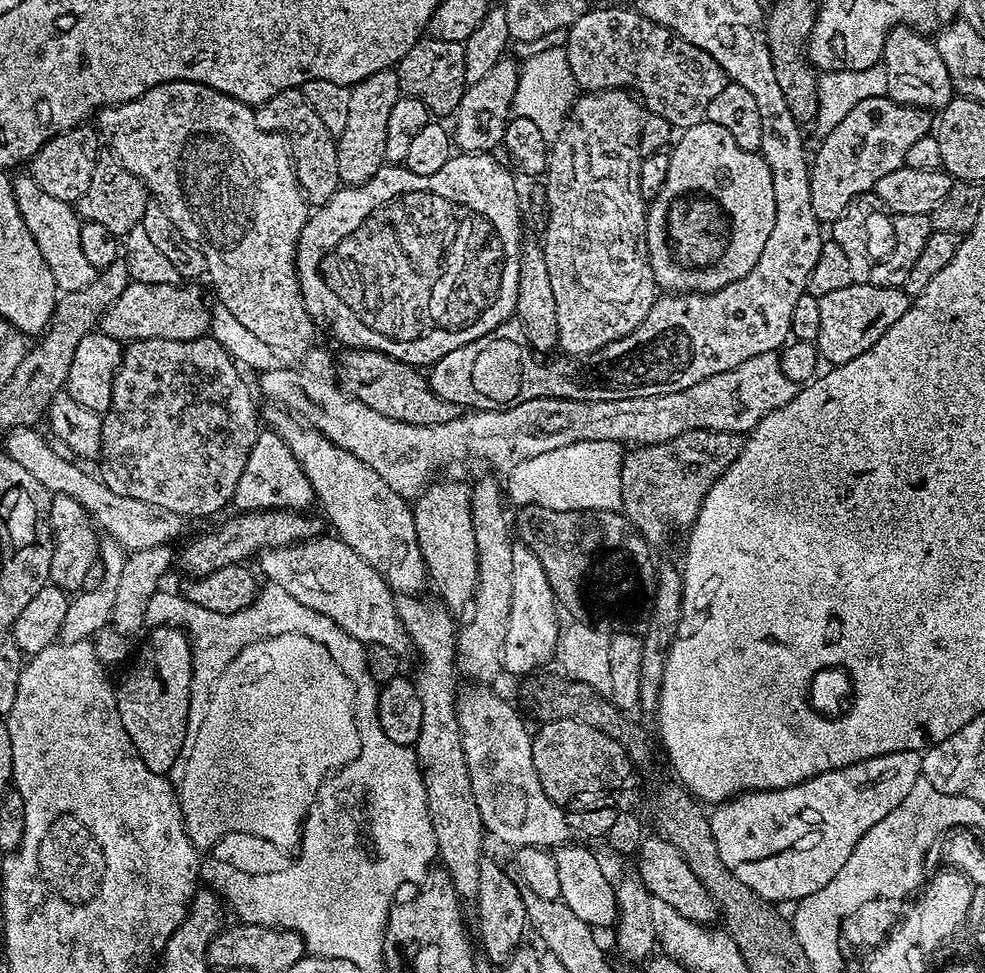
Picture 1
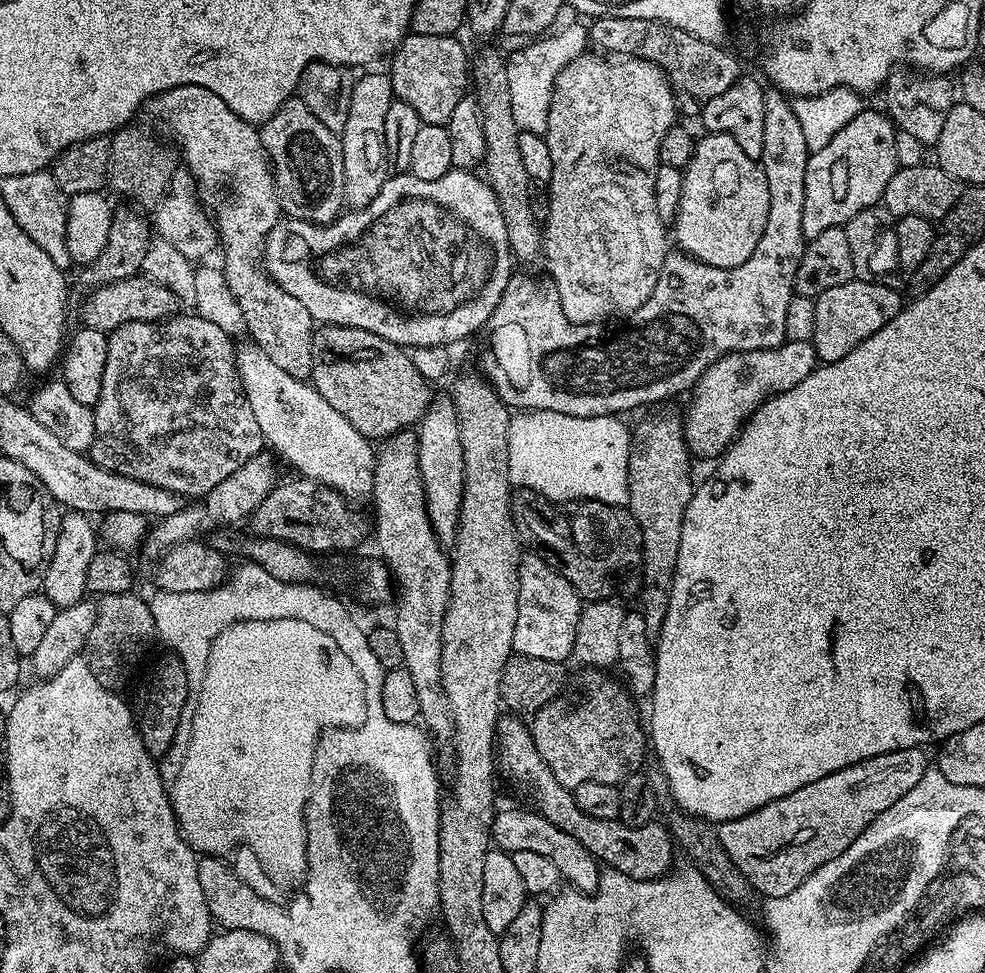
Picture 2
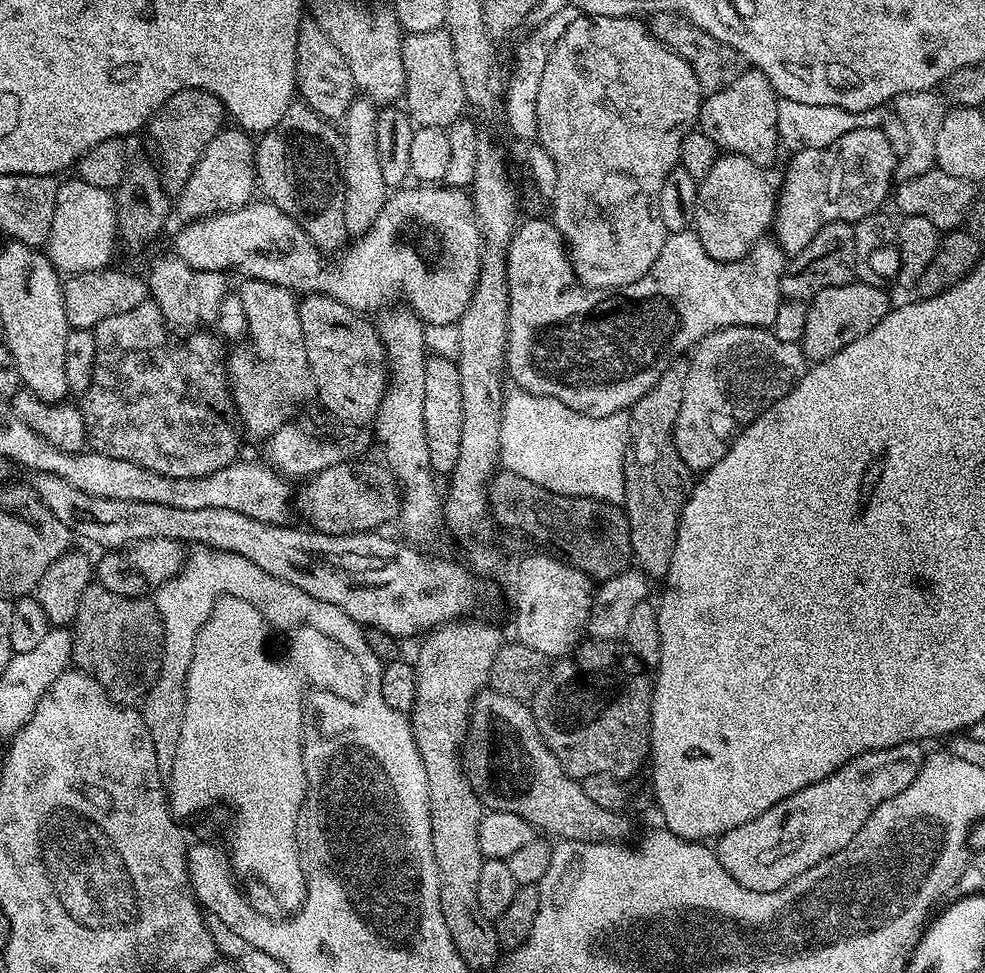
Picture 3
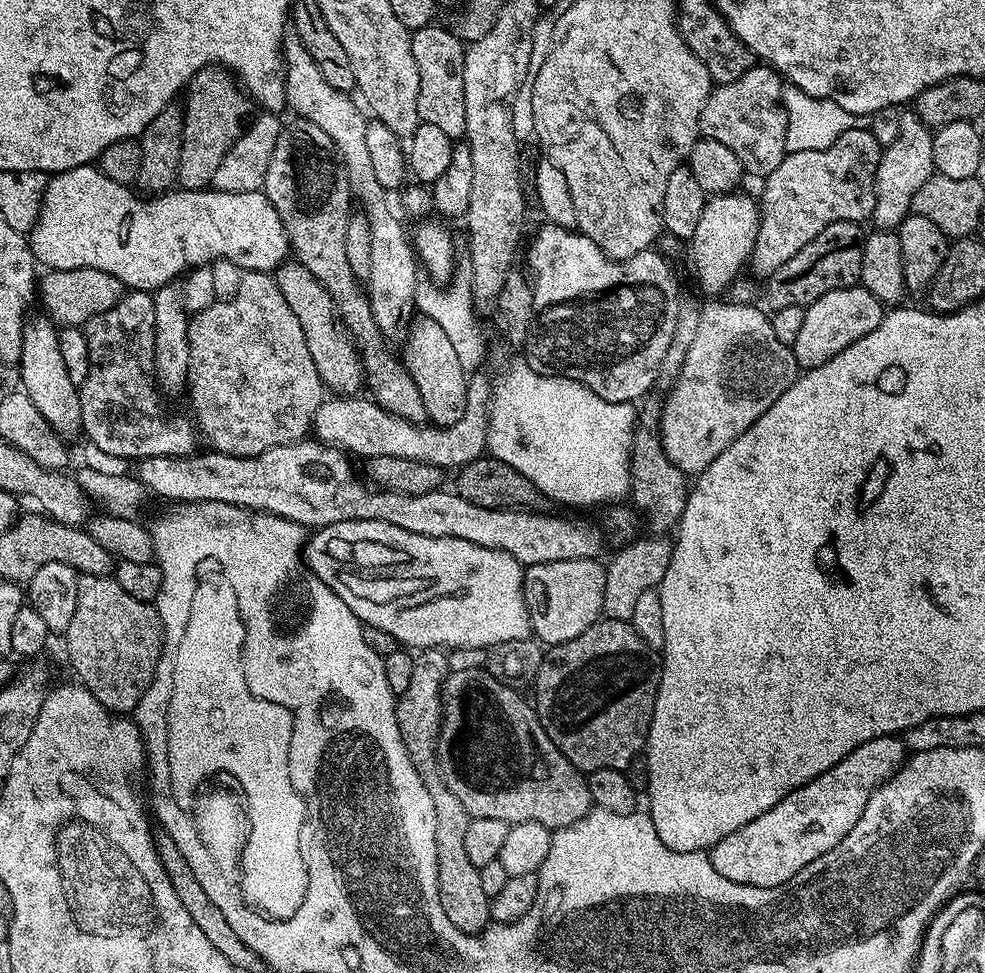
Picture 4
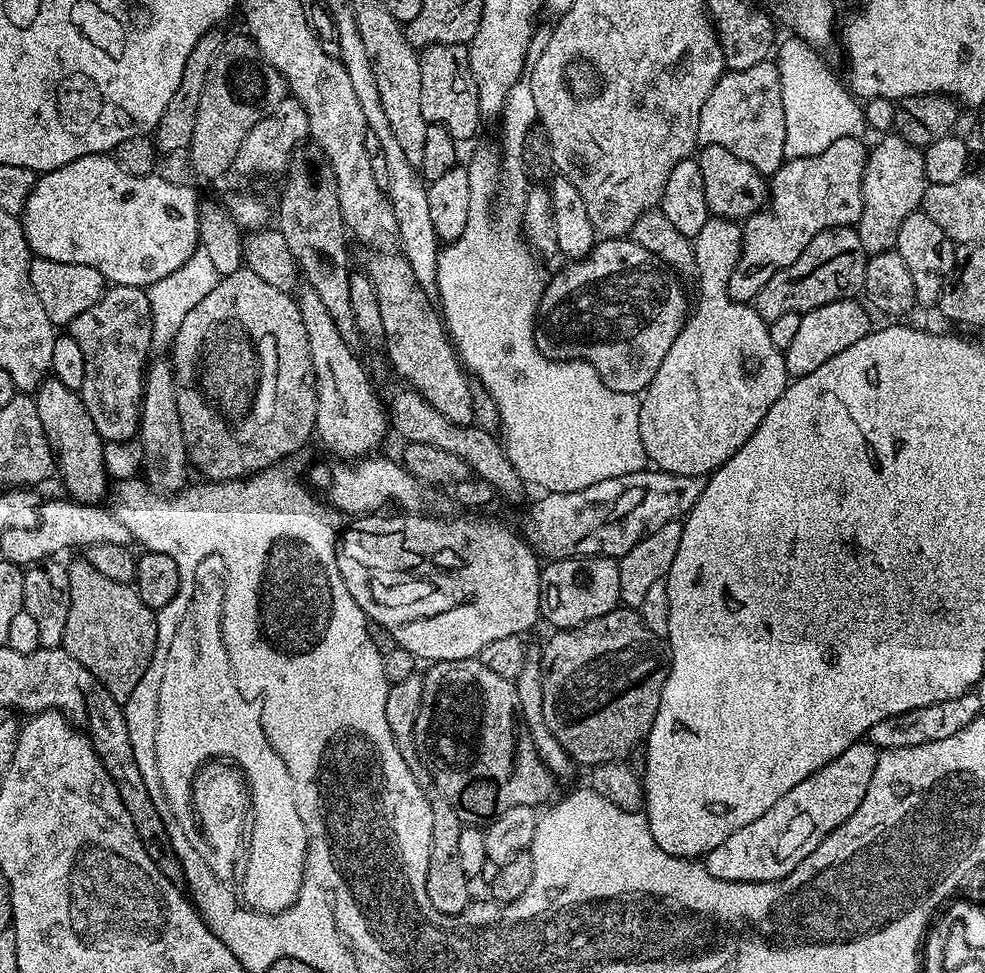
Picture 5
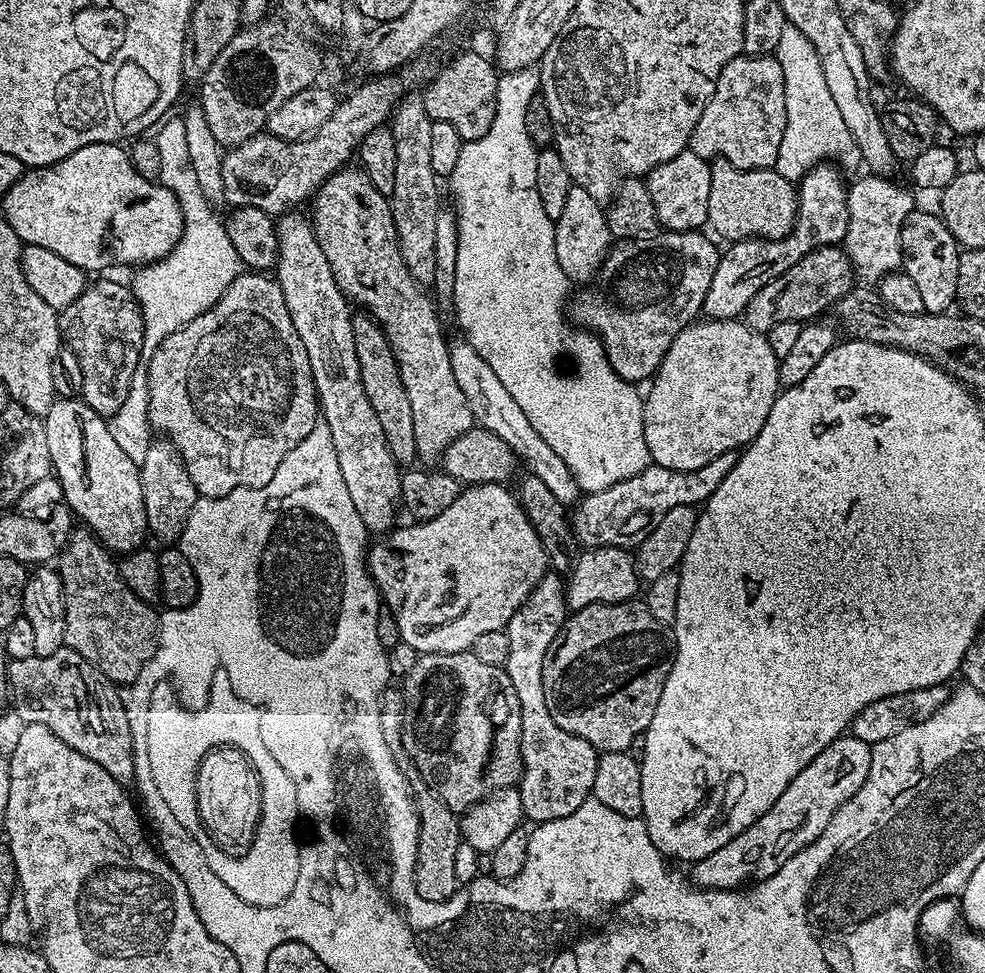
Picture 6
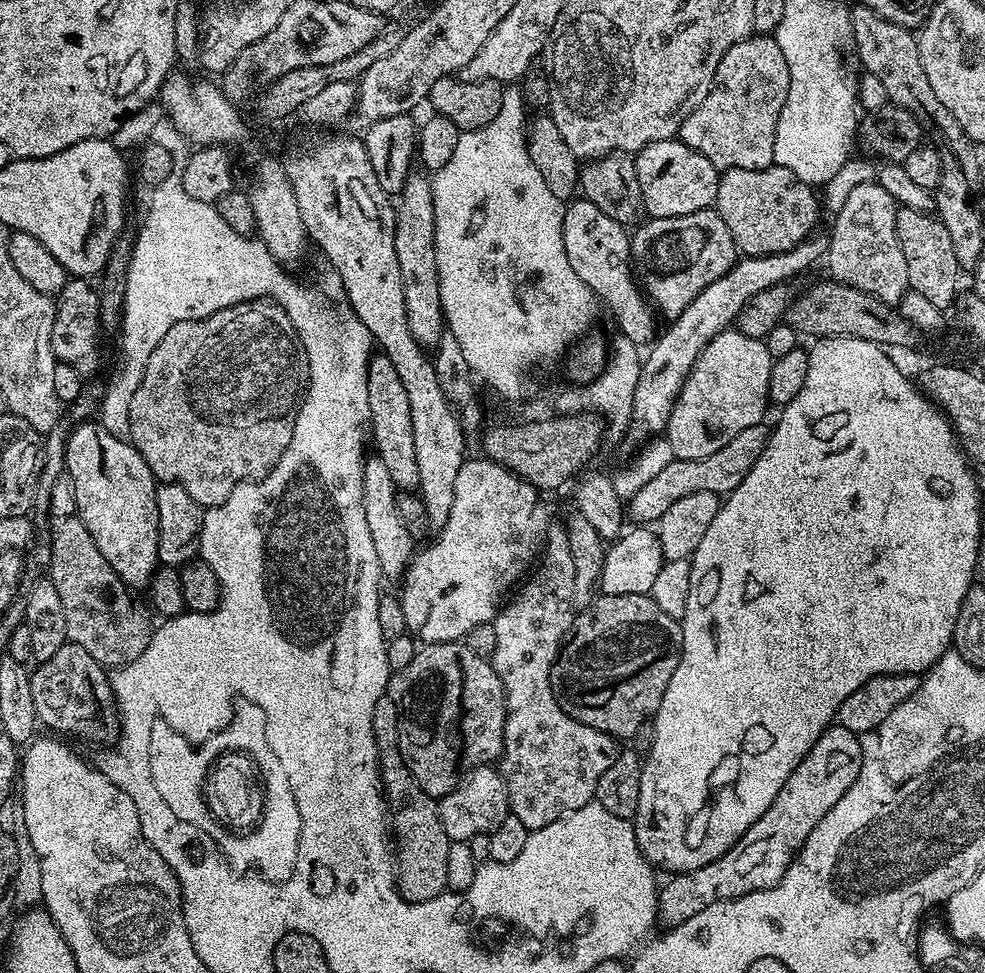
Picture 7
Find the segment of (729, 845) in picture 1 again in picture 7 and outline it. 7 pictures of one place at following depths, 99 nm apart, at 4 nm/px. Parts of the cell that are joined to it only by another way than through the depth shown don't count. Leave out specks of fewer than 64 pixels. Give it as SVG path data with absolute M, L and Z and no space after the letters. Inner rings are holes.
M833 723L810 746L806 758L794 766L790 778L782 782L778 798L770 802L770 810L742 834L742 838L722 858L710 862L693 872L675 873L660 888L656 904L660 907L660 920L669 929L694 918L698 910L715 906L719 900L733 900L747 892L757 892L775 886L786 874L790 862L803 848L810 830L826 818L830 806L854 786L862 770L862 746L857 733Z

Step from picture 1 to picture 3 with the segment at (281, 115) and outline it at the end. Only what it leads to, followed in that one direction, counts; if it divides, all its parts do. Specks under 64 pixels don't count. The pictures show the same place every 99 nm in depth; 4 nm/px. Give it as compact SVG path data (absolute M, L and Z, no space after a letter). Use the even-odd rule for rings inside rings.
M293 102L286 110L286 114L282 114L282 122L278 122L278 126L271 128L269 132L263 133L259 137L256 146L256 182L259 191L264 192L263 199L267 203L278 206L278 210L282 210L282 214L290 217L295 224L302 226L302 230L310 238L310 242L314 242L314 246L319 248L325 254L336 254L345 247L346 241L349 239L346 230L346 190L344 189L344 137L339 131L336 132L331 123L325 120L323 116L319 116L314 109L303 102Z

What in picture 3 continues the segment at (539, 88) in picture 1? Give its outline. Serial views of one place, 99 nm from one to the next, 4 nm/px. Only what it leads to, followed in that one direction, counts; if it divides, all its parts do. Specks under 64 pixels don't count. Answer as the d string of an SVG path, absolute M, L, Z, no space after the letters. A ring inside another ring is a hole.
M571 2L565 8L552 12L520 45L516 48L516 65L510 68L506 80L503 115L508 115L508 128L516 136L535 137L538 130L538 86L542 86L542 70L546 70L546 62L562 34L566 34L566 26L577 18L578 10Z

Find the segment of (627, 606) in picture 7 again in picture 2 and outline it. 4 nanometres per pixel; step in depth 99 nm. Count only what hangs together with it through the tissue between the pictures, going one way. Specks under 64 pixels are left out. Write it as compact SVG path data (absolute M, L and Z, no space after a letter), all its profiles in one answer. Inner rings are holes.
M584 670L584 673L576 681L575 679L571 681L570 687L567 690L561 692L552 701L546 702L541 709L530 716L530 731L534 746L538 750L538 754L542 754L542 762L546 762L546 766L550 768L550 774L554 774L557 782L566 789L571 790L582 786L582 782L606 782L607 784L619 786L629 775L641 771L642 766L640 766L640 763L644 760L644 748L646 752L646 728L645 725L644 728L640 725L640 716L636 713L637 701L619 679L616 681L614 677L608 675L612 674L604 670Z

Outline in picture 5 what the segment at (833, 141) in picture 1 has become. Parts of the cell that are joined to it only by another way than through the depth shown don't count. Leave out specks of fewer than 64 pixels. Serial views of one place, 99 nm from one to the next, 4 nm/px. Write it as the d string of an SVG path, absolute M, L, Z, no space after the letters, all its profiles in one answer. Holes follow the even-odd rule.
M836 136L833 144L828 144L825 148L823 145L813 156L793 156L785 159L783 166L772 175L767 204L742 224L740 257L728 283L728 294L732 300L755 301L758 290L762 290L762 286L766 286L766 282L770 282L770 278L774 278L778 270L791 266L798 254L802 254L802 250L810 246L814 234L822 234L822 230L827 228L851 228L860 221L862 178L869 149L866 144L864 148L863 142L855 140L854 136Z

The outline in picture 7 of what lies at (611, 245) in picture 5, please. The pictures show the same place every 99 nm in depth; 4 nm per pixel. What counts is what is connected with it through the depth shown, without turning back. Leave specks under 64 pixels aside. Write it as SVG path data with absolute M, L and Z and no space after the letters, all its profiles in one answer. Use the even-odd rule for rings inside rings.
M715 207L694 210L694 214L682 214L678 218L648 218L645 221L630 236L631 265L655 311L671 322L698 298L698 294L702 294L702 290L706 290L706 286L710 286L710 282L722 278L722 274L735 266L738 259L736 243Z

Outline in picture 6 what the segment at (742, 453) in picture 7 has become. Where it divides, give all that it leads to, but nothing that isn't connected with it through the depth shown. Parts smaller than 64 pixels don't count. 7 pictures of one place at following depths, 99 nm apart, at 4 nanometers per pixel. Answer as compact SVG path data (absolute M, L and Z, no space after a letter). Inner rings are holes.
M727 452L698 470L666 470L662 466L649 463L646 470L626 478L601 492L589 492L571 509L571 535L589 548L627 548L635 549L658 522L662 514L674 510L674 506L700 506L718 490L718 482L730 474L738 459L736 452Z

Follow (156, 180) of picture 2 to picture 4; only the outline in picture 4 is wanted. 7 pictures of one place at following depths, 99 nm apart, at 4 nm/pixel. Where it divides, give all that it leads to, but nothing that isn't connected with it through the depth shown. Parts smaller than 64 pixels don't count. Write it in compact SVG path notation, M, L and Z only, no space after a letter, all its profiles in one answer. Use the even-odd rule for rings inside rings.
M220 66L198 70L186 85L182 96L184 129L182 130L182 158L178 162L176 178L184 190L204 190L211 185L218 162L234 146L246 127L250 100L234 79L231 71Z

